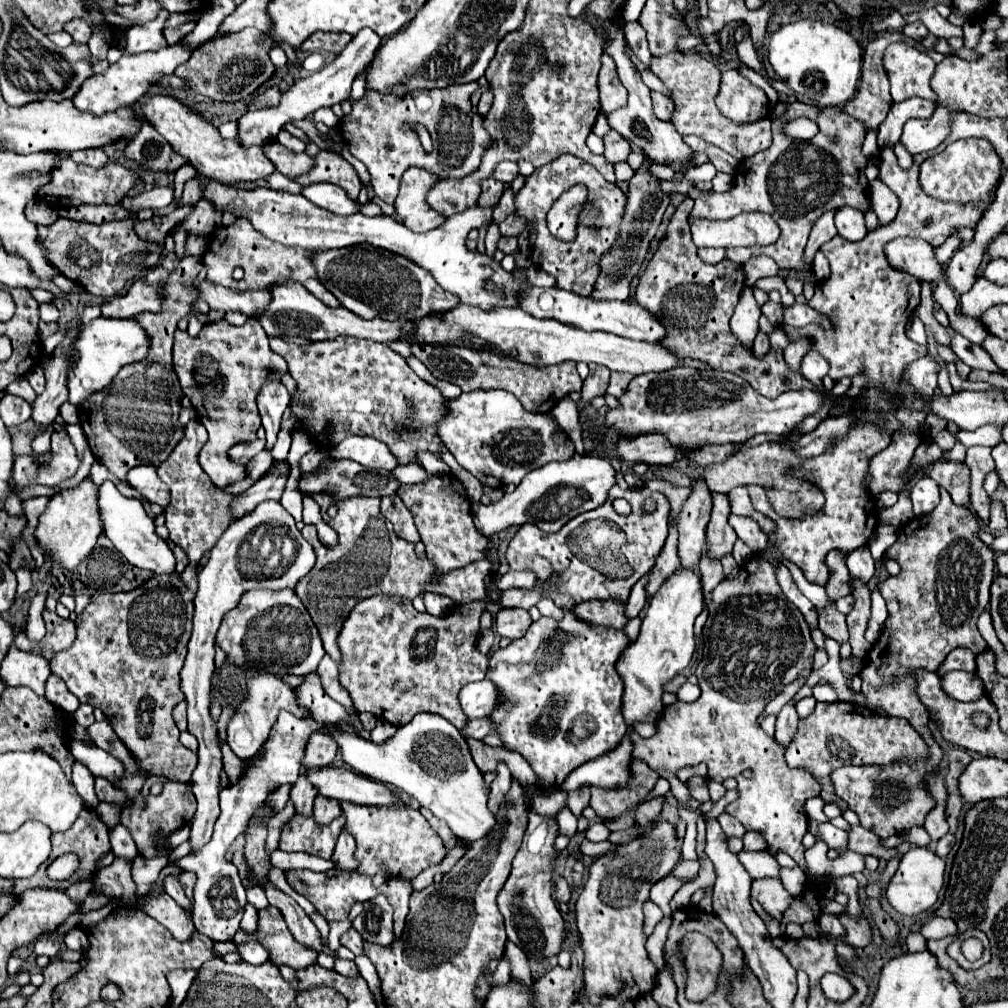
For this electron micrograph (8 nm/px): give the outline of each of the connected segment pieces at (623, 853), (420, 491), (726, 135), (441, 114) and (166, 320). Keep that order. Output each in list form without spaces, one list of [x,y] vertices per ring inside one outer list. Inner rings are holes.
[[[665,819],[657,821],[653,827],[645,829],[645,833],[631,841],[629,845],[615,847],[615,851],[605,853],[593,861],[589,867],[589,879],[583,885],[583,891],[577,899],[577,927],[581,933],[583,949],[585,949],[585,997],[591,1005],[599,1007],[605,999],[615,999],[621,1005],[635,1003],[643,995],[651,993],[657,987],[657,967],[647,953],[647,935],[643,933],[643,911],[641,905],[649,899],[649,889],[655,881],[669,875],[669,871],[679,861],[679,843],[675,837],[675,829]]]
[[[453,475],[429,477],[421,485],[409,485],[399,489],[399,497],[415,517],[421,541],[427,549],[427,559],[435,565],[439,573],[451,573],[457,567],[469,565],[477,557],[487,555],[487,537],[475,529],[471,517],[471,501],[465,493],[465,487]]]
[[[671,53],[665,57],[651,59],[651,71],[665,83],[665,87],[673,93],[675,99],[675,113],[671,117],[673,125],[677,125],[681,135],[697,135],[707,143],[727,151],[735,159],[743,161],[753,153],[765,151],[771,145],[771,119],[765,117],[753,123],[735,123],[729,121],[715,105],[715,95],[719,89],[721,71],[711,61],[699,55],[685,55],[685,53]]]
[[[477,81],[445,89],[415,89],[403,97],[367,89],[361,99],[353,101],[353,111],[339,121],[339,133],[349,145],[351,155],[367,165],[377,197],[393,205],[399,193],[401,175],[413,165],[429,169],[441,179],[461,179],[479,167],[485,145],[489,145],[489,135],[483,129],[483,119],[477,119],[471,109],[469,97],[477,89]],[[415,123],[425,125],[431,133],[431,153],[423,151],[419,137],[413,133]]]
[[[201,257],[181,259],[173,277],[169,277],[169,289],[165,289],[165,309],[161,309],[161,313],[141,313],[133,317],[151,339],[151,347],[147,351],[149,359],[125,365],[109,387],[93,393],[93,397],[79,407],[81,427],[95,459],[119,481],[125,481],[127,471],[137,465],[161,465],[175,443],[183,439],[183,427],[175,427],[183,393],[177,383],[177,375],[171,369],[171,343],[177,321],[189,315],[191,303],[197,301],[197,297],[193,297],[191,281],[201,273],[201,267]]]

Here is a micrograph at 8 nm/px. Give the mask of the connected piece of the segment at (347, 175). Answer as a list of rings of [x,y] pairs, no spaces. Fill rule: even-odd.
[[[319,153],[315,157],[317,165],[313,173],[307,173],[301,177],[301,185],[313,185],[313,183],[335,183],[343,187],[349,197],[357,197],[361,191],[361,181],[355,171],[355,167],[341,155],[341,153]]]

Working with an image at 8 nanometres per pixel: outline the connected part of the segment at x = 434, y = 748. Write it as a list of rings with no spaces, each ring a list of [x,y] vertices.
[[[417,713],[407,725],[397,729],[393,739],[383,745],[341,733],[337,731],[337,725],[325,725],[321,731],[335,737],[345,763],[357,773],[409,793],[421,807],[443,819],[459,839],[475,843],[493,833],[497,819],[487,809],[489,791],[483,785],[483,775],[471,759],[465,737],[461,737],[459,729],[445,717],[439,717],[437,713]]]

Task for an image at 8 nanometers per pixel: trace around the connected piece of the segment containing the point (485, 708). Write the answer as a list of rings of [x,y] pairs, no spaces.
[[[487,679],[465,685],[459,691],[459,705],[469,719],[479,719],[479,717],[489,715],[497,707],[495,685]]]

